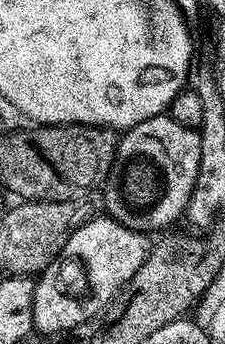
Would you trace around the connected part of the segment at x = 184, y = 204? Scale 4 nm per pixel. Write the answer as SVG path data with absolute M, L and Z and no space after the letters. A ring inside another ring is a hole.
M167 115L152 117L124 130L117 143L116 160L125 166L117 186L105 193L104 212L129 229L165 229L185 216L199 171L200 132L183 127Z

